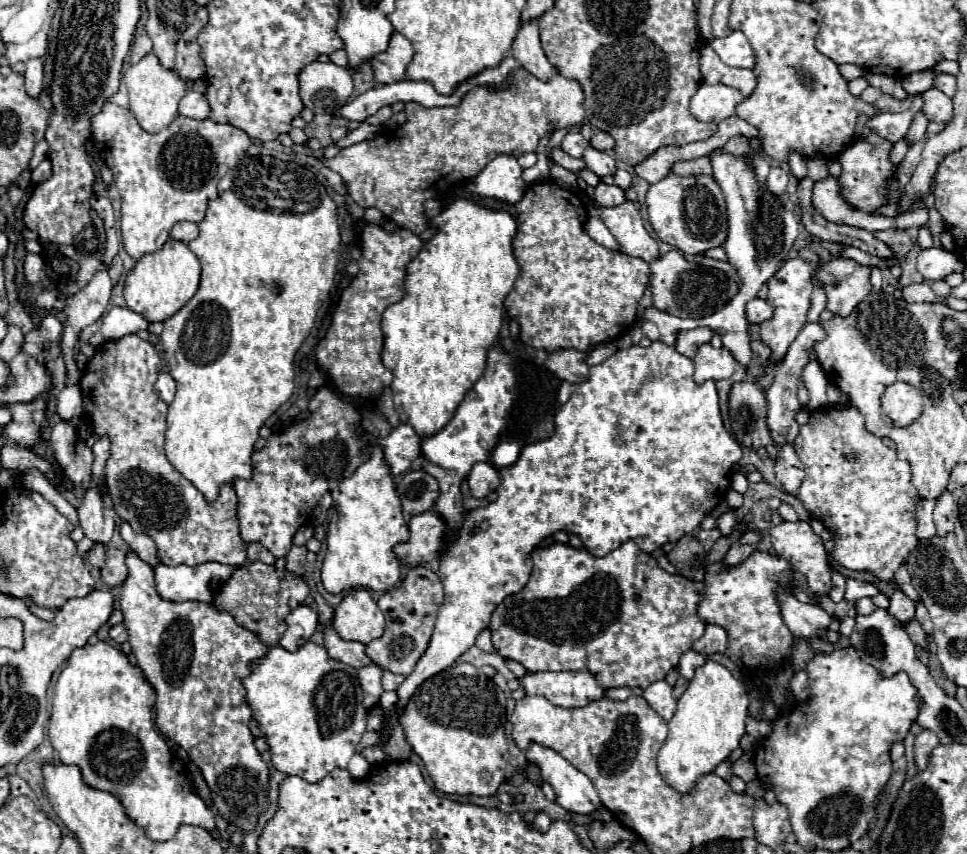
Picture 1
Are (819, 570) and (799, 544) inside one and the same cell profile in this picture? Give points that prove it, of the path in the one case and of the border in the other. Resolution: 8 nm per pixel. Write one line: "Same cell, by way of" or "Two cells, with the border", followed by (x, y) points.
Same cell, by way of (819, 558)

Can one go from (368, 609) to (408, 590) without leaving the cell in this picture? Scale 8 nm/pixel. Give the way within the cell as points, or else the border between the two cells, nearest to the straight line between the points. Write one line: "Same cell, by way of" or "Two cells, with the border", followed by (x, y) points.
Two cells, with the border (365, 645), (384, 635), (386, 617), (378, 606), (377, 598)

